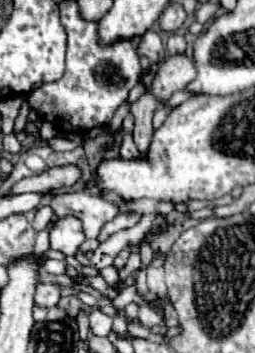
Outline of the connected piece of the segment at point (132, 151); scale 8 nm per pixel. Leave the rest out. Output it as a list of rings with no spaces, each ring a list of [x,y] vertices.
[[[127,115],[123,121],[123,137],[119,143],[119,155],[123,159],[137,159],[137,155],[139,155],[137,145],[133,141],[133,117],[131,115]]]

